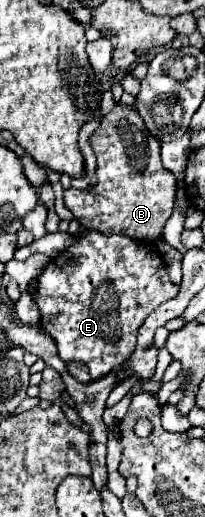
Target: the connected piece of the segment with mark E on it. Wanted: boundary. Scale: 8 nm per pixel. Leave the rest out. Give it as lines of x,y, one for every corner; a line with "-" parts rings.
84,228
80,234
82,238
76,244
72,244
44,266
42,274
38,276
34,302
40,310
40,326
54,338
60,358
64,362
82,362
88,368
90,378
98,380
114,366
120,366
130,358
136,346
138,328
150,312
178,294
178,284
170,280
162,256
158,250
154,252
150,244
132,240
128,236
106,236
102,232

